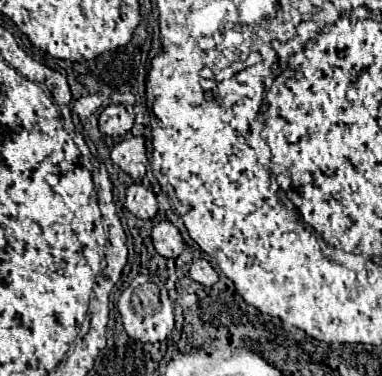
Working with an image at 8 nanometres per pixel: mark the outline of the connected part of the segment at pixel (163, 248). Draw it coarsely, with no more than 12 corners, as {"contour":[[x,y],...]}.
{"contour":[[170,221],[154,225],[152,243],[162,257],[178,257],[182,235]]}

